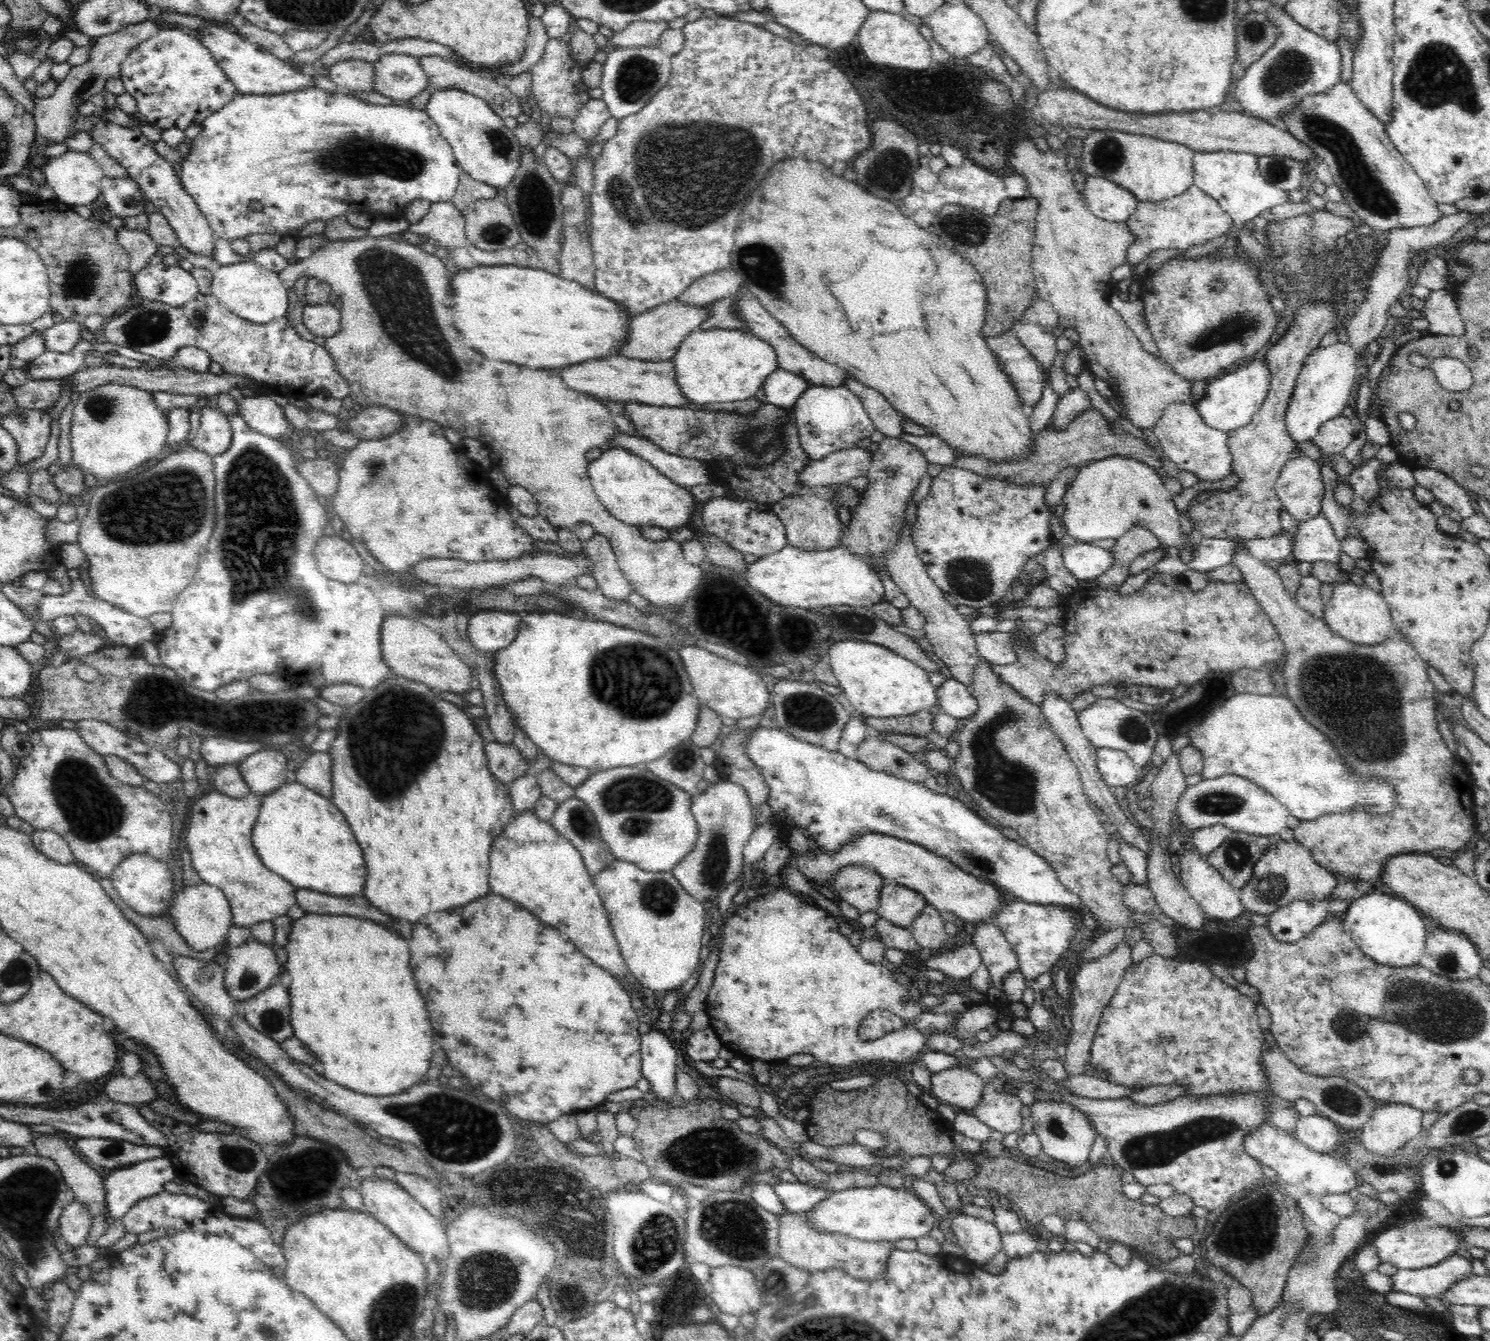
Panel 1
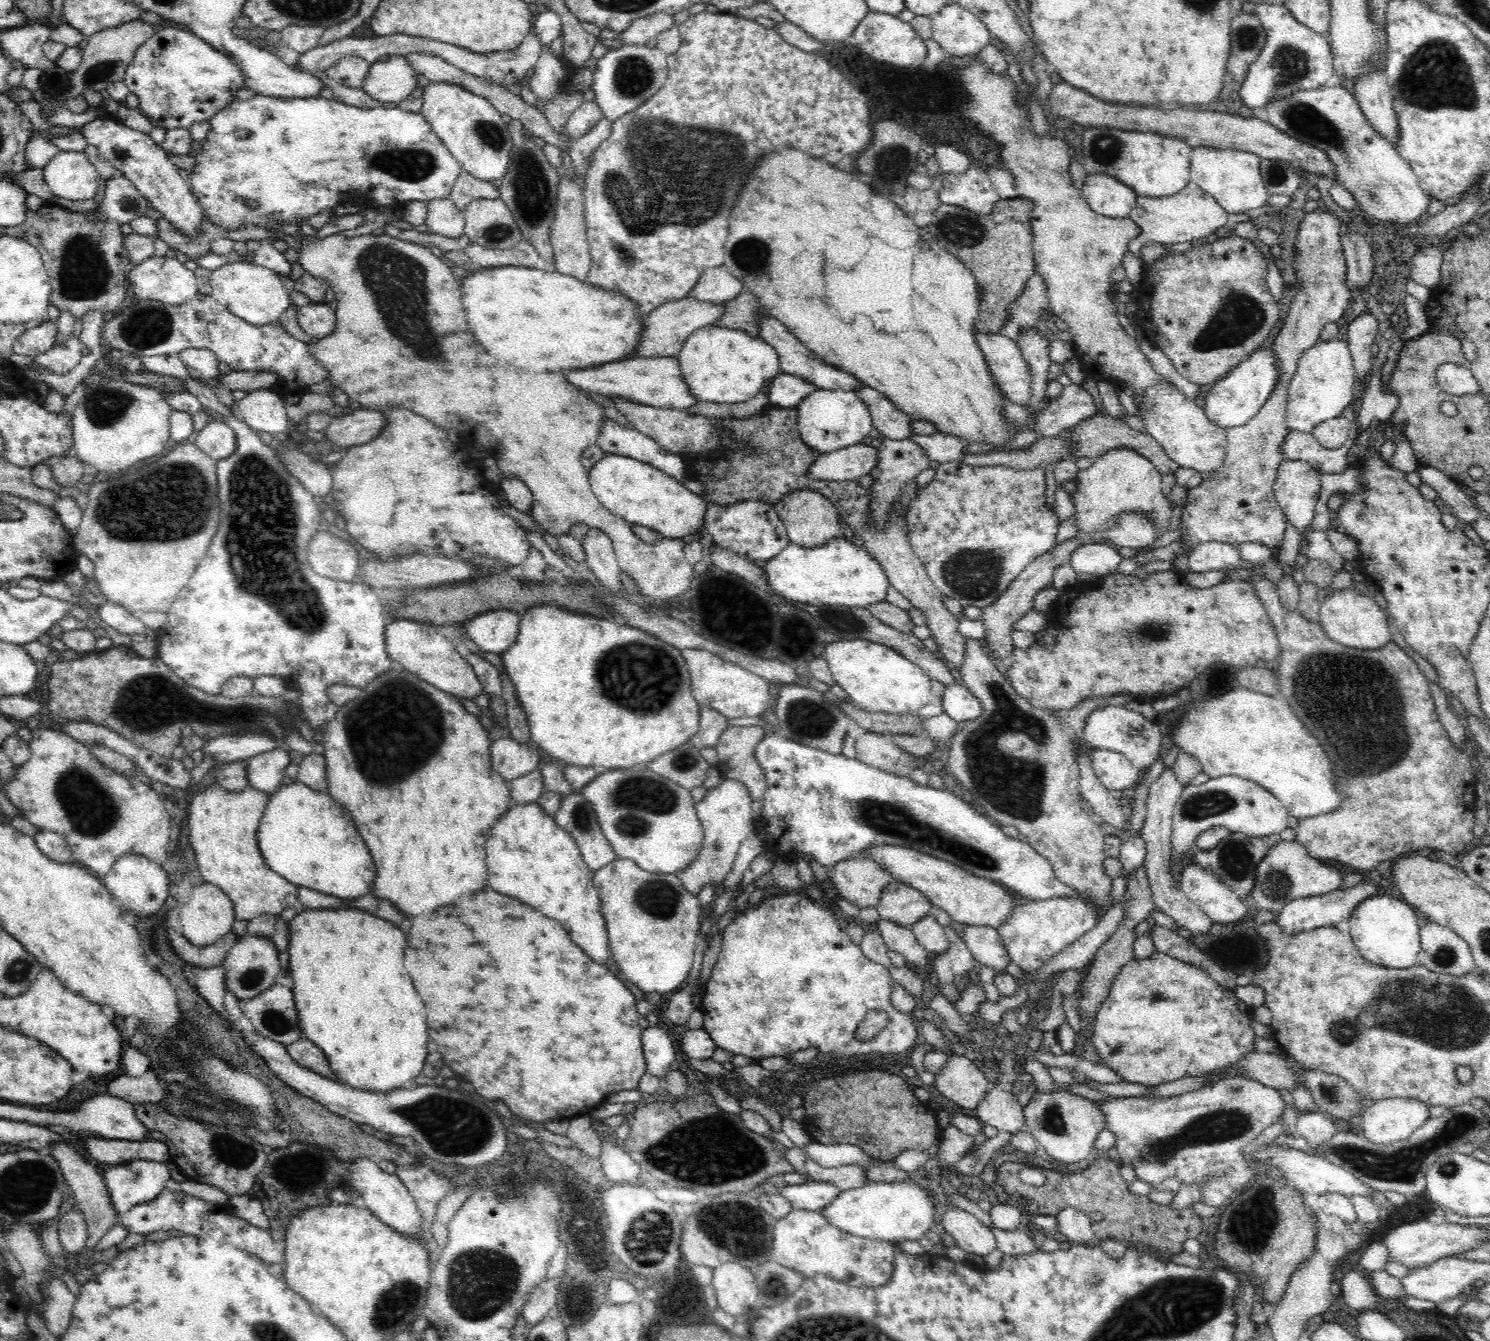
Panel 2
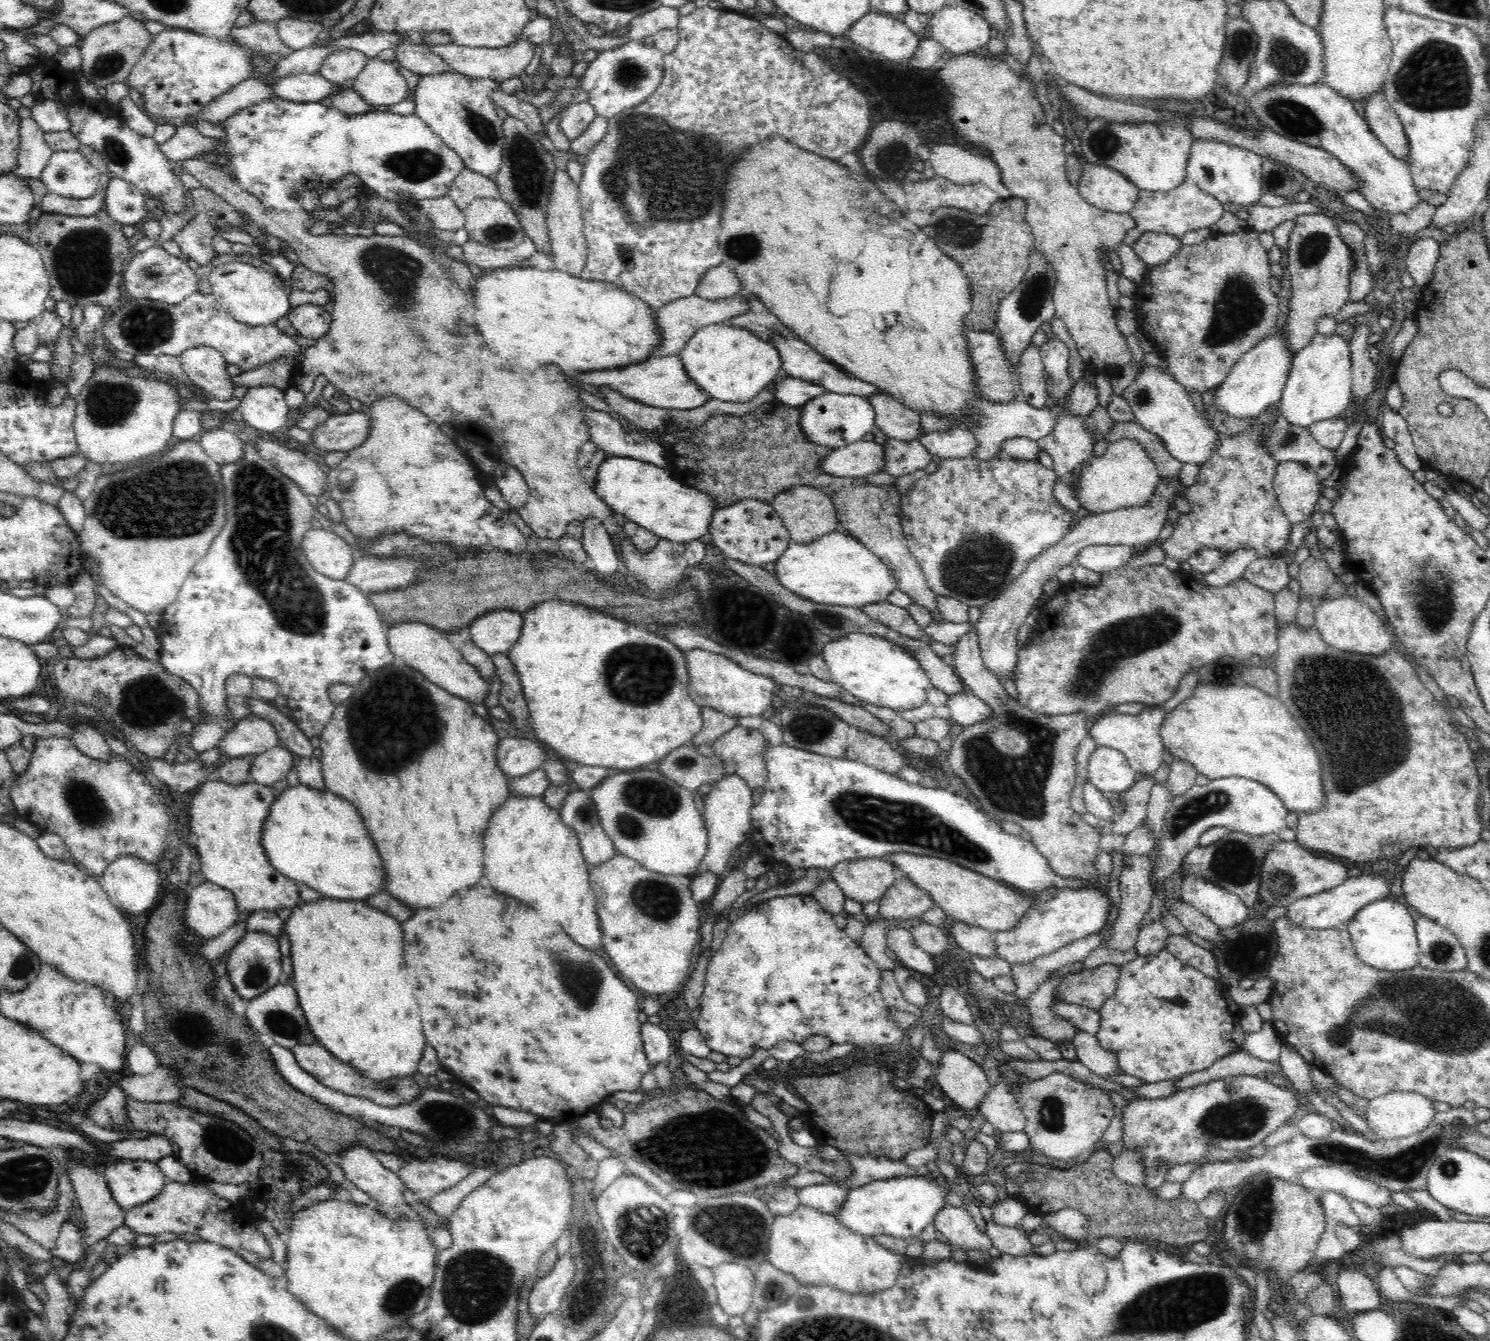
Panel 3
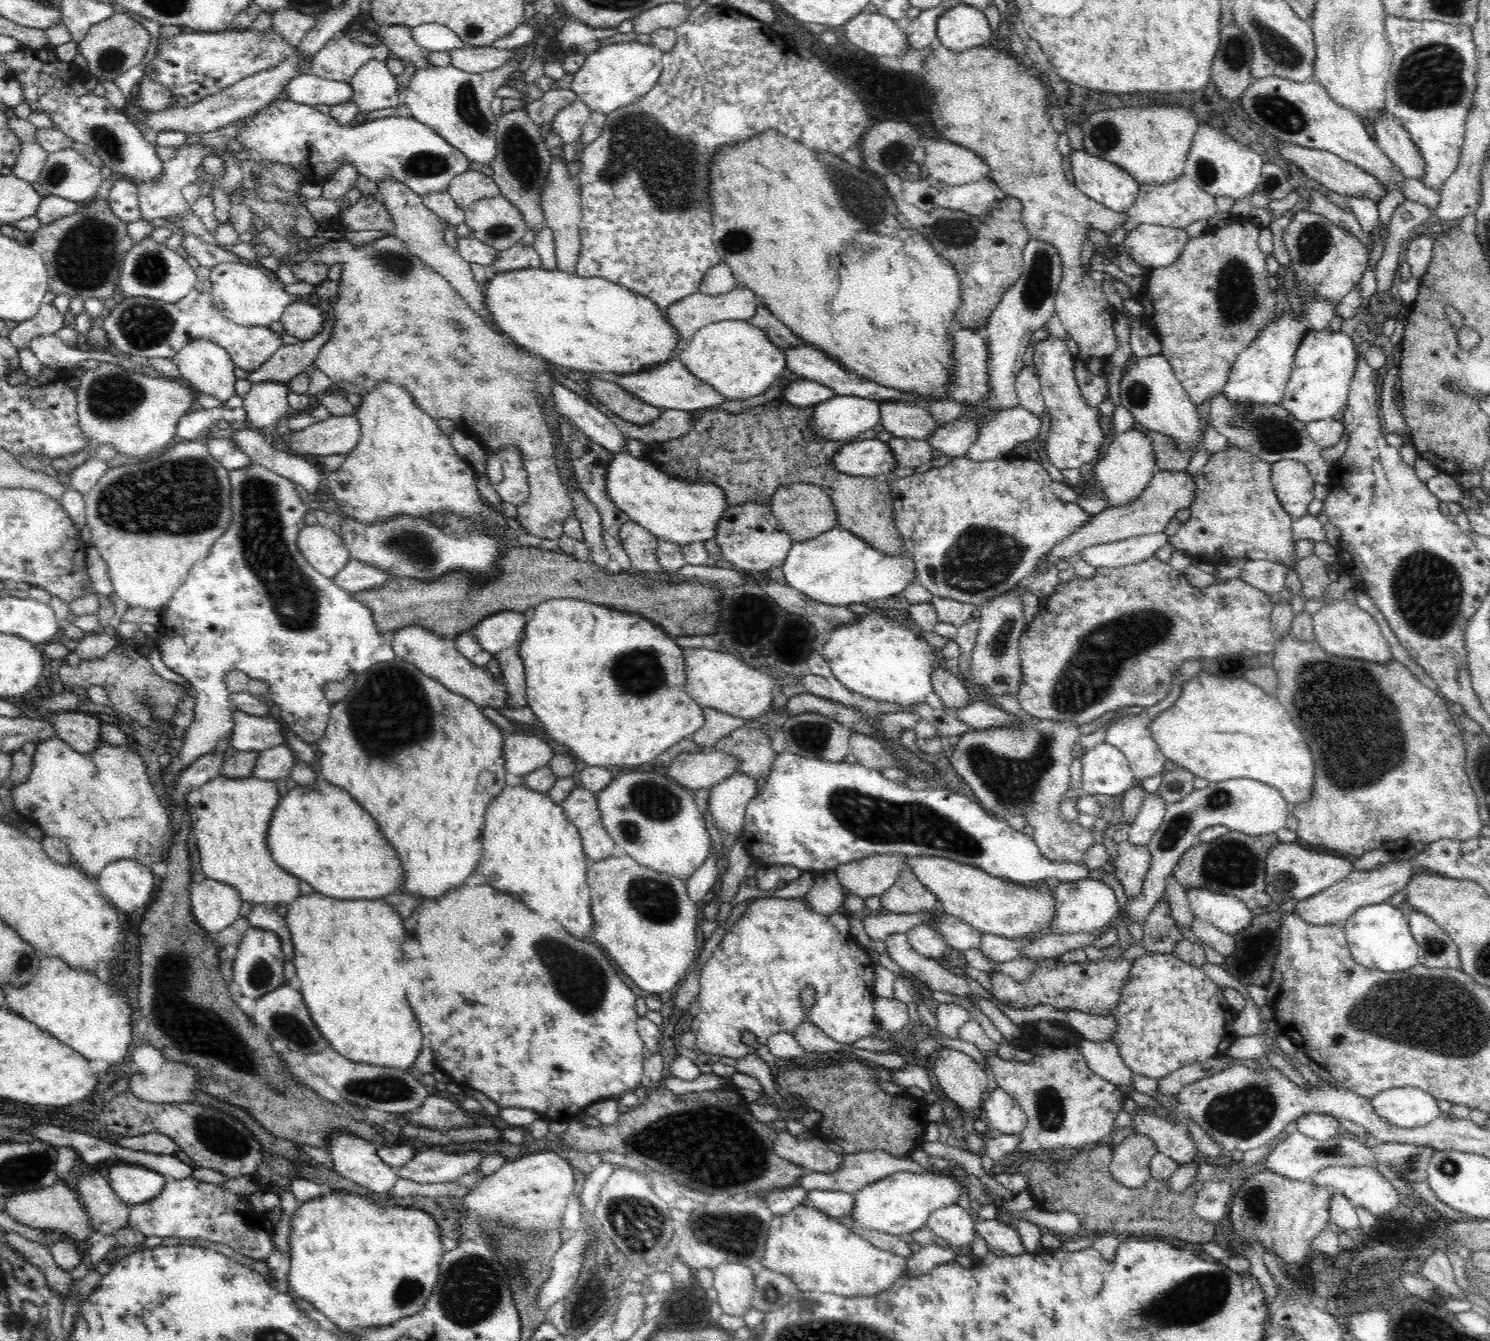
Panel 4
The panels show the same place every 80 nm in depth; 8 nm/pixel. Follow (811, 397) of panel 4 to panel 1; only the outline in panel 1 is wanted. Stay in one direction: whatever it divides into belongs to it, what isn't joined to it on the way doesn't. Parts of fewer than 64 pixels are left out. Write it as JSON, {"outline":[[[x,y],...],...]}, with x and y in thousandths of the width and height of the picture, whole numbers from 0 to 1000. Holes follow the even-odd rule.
{"outline":[[[522,274],[513,284],[511,296],[514,300],[521,303],[533,303],[537,295],[544,288],[544,286],[536,279]]]}

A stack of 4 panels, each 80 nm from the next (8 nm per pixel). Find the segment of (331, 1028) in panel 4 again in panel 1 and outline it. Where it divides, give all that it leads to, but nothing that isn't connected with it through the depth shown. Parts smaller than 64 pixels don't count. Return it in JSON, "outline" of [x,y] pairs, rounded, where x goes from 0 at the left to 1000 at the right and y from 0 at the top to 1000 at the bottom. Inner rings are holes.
{"outline":[[[205,682],[201,686],[197,688],[196,694],[191,708],[193,711],[192,720],[192,728],[196,729],[196,734],[193,734],[194,745],[195,747],[195,762],[197,767],[197,773],[200,774],[207,784],[211,787],[214,793],[211,797],[219,805],[222,805],[234,813],[237,813],[240,816],[249,816],[250,817],[266,817],[272,814],[275,810],[283,808],[283,804],[286,802],[289,791],[291,790],[291,778],[290,776],[290,767],[289,767],[289,759],[287,753],[285,749],[285,744],[279,735],[277,722],[275,722],[275,707],[271,699],[268,699],[266,695],[256,692],[255,689],[244,685],[235,685],[235,683],[225,683],[216,682]]]}

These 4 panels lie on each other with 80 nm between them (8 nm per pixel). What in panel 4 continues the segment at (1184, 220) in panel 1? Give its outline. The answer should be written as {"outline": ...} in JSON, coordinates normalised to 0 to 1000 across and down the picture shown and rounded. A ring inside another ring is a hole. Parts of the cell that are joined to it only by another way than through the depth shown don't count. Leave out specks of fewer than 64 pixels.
{"outline":[[[796,130],[791,131],[788,133],[787,136],[784,137],[768,137],[768,139],[764,139],[764,144],[762,147],[762,151],[761,154],[756,158],[757,160],[757,165],[756,165],[756,174],[758,174],[760,170],[765,167],[774,167],[779,169],[785,169],[788,170],[796,170],[800,166],[804,166],[805,164],[810,164],[817,159],[816,149],[813,145],[808,143],[799,133],[797,133]]]}

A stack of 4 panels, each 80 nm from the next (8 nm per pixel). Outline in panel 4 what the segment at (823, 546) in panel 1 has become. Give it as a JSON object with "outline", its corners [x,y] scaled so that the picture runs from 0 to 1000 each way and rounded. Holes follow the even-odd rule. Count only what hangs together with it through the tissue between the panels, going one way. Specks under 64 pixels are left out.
{"outline":[[[532,360],[523,362],[523,365],[518,371],[517,379],[521,387],[523,389],[526,395],[528,396],[532,403],[540,404],[545,403],[555,395],[563,392],[561,380],[558,372],[549,362]]]}

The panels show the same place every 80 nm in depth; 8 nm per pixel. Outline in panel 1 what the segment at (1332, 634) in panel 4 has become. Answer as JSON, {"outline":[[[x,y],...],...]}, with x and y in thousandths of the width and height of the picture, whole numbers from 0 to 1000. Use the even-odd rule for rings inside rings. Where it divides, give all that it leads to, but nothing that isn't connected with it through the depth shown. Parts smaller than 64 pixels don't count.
{"outline":[[[907,433],[897,434],[895,443],[890,451],[889,451],[888,462],[891,468],[895,472],[909,479],[921,481],[928,479],[936,469],[933,451],[929,446],[928,442],[923,441],[915,435],[911,436]]]}

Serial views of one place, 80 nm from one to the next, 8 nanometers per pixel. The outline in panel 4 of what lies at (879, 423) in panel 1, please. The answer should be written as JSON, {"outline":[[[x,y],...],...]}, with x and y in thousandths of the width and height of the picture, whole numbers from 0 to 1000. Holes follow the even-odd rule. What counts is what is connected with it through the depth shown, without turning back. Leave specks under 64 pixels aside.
{"outline":[[[591,299],[591,316],[599,326],[622,328],[630,321],[622,302],[608,299]]]}

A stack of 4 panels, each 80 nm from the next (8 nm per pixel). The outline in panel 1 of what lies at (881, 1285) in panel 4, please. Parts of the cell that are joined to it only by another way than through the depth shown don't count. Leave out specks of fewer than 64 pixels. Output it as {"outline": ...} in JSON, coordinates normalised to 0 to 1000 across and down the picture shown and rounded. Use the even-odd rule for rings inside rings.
{"outline":[[[539,904],[526,905],[523,909],[523,913],[523,932],[522,932],[522,937],[544,949],[564,945],[566,949],[569,949],[574,954],[587,955],[593,950],[597,934],[601,931],[600,926],[581,925],[566,920],[546,917],[539,908]]]}

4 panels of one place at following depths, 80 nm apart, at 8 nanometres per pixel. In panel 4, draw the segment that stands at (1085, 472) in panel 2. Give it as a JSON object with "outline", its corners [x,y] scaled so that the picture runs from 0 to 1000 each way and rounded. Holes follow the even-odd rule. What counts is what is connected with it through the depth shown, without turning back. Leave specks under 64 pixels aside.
{"outline":[[[760,318],[754,324],[748,324],[744,337],[740,343],[737,343],[734,349],[734,359],[736,362],[729,362],[728,366],[730,371],[736,368],[736,365],[738,368],[741,368],[743,377],[753,377],[757,374],[761,374],[770,365],[773,356],[775,355],[776,348],[774,341],[774,330],[770,326],[770,321],[767,320],[762,321]]]}

